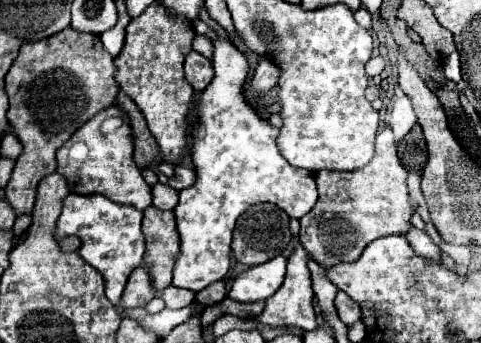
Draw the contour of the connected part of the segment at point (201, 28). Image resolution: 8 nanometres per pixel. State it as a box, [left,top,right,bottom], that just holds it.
[174,18,318,292]

